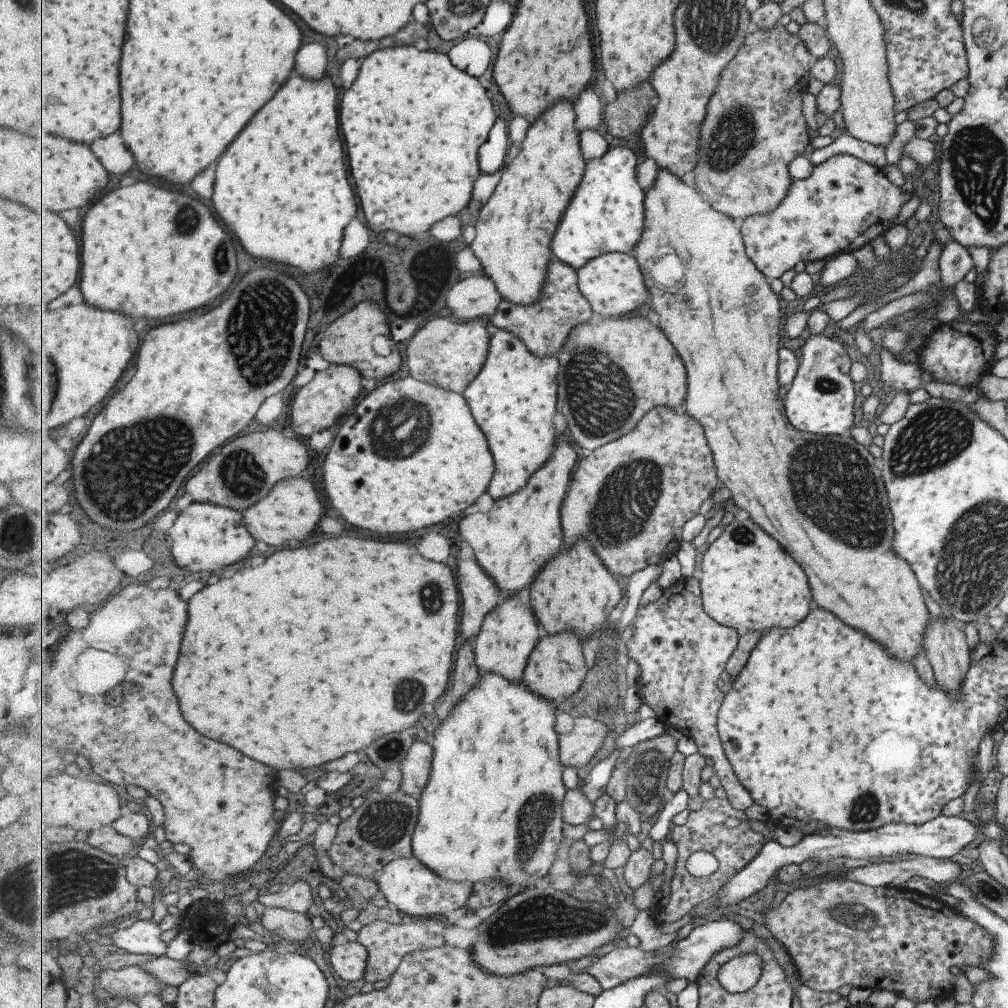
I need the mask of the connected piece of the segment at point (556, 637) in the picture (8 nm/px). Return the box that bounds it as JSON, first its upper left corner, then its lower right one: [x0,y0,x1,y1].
[523,632,587,702]

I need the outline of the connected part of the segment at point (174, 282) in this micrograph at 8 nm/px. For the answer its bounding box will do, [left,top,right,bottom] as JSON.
[78,182,237,320]

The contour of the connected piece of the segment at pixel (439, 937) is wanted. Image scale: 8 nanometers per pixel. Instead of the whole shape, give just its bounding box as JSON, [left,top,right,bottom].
[358,917,448,983]

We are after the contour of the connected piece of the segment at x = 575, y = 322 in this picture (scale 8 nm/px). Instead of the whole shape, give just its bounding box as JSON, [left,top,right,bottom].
[491,262,597,357]

